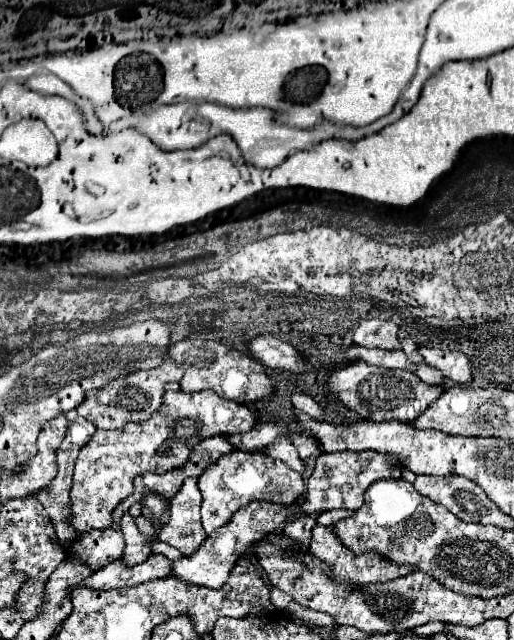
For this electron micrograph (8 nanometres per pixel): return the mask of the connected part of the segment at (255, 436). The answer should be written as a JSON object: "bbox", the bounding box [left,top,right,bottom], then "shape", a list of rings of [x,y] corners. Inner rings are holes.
{"bbox":[225,423,281,453],"shape":[[[257,423],[249,433],[245,435],[225,435],[225,439],[241,451],[253,451],[253,453],[263,453],[265,447],[269,447],[277,435],[281,435],[281,427],[275,423]]]}

